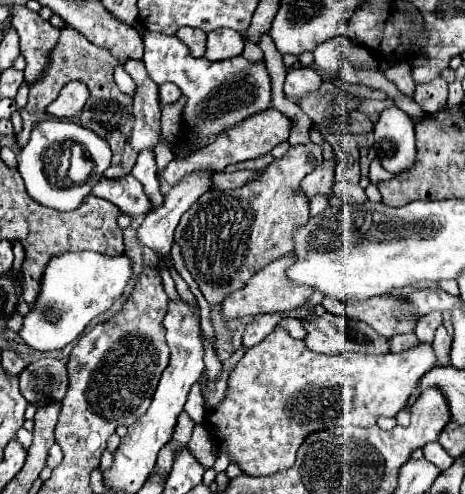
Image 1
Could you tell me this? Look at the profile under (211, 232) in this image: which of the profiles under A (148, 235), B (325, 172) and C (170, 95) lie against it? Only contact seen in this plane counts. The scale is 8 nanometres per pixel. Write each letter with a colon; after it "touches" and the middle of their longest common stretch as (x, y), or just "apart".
A: touches (186, 210)
B: touches (305, 176)
C: apart

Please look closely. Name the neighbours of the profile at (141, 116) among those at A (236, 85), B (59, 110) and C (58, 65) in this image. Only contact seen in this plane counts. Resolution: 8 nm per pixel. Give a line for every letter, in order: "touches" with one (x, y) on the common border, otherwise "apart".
A: touches (148, 73)
B: apart
C: touches (132, 128)

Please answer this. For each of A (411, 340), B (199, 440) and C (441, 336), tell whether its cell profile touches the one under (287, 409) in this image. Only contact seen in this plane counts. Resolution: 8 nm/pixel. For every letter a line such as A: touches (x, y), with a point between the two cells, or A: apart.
A: touches (404, 350)
B: touches (210, 438)
C: touches (434, 354)

